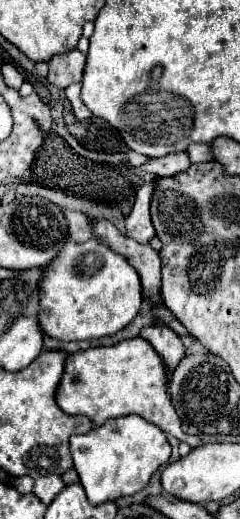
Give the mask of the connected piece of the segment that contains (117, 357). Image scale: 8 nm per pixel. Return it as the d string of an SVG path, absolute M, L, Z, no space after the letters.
M125 339L111 347L93 347L67 355L63 379L57 387L57 405L67 415L85 415L95 425L101 425L115 417L139 415L149 423L157 425L161 431L177 437L180 442L188 443L192 448L203 443L198 435L188 435L181 431L181 421L173 403L169 401L167 389L167 367L159 353L141 339Z

